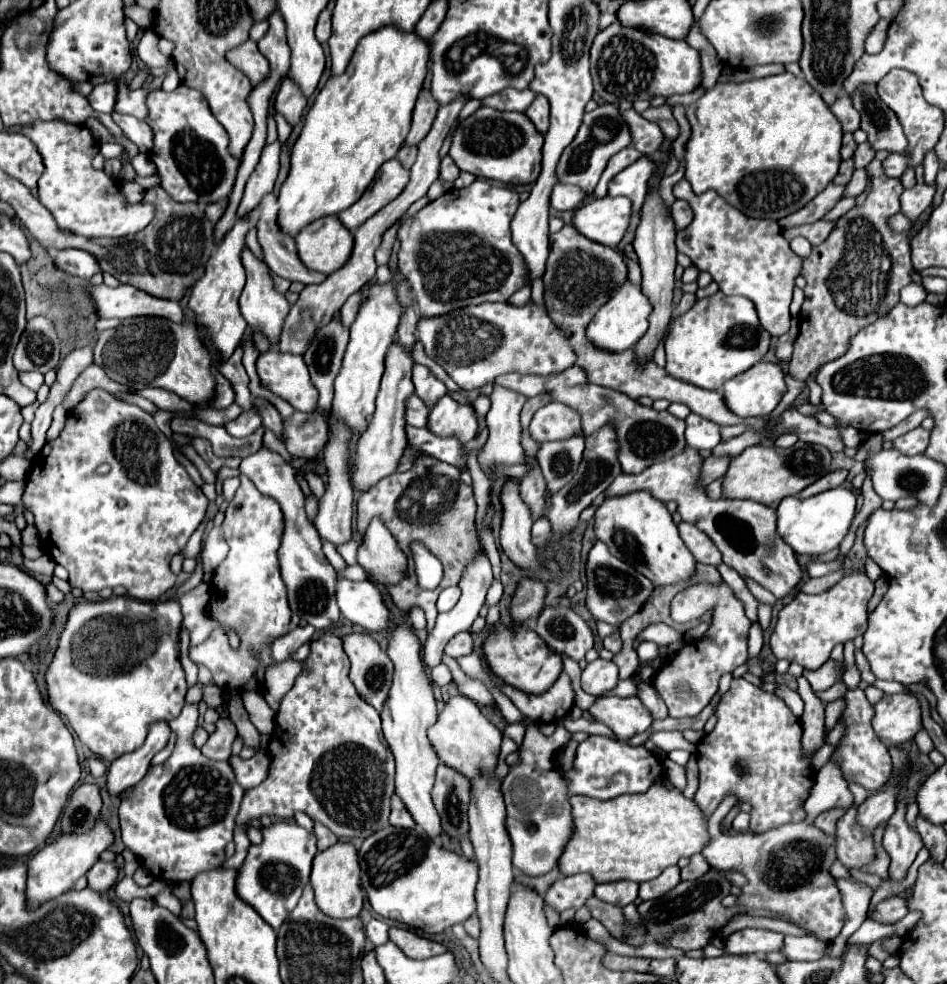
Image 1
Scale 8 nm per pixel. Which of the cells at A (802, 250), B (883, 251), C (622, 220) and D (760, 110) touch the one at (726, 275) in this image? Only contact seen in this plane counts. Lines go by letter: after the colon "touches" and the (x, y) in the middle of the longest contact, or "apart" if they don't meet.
A: touches (793, 250)
B: touches (801, 265)
C: apart
D: touches (727, 202)

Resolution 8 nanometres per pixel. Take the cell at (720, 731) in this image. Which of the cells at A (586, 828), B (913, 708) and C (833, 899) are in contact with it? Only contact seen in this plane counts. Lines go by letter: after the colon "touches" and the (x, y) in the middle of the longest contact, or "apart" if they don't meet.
A: touches (699, 809)
B: apart
C: touches (778, 826)

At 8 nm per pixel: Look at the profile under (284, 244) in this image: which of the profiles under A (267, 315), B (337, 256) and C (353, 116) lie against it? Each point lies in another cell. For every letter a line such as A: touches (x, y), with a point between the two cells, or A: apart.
A: touches (267, 265)
B: touches (303, 262)
C: touches (278, 221)

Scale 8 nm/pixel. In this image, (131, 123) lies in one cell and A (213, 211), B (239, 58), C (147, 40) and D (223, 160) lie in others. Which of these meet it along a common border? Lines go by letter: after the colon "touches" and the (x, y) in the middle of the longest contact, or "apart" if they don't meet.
A: apart
B: apart
C: apart
D: touches (153, 134)

